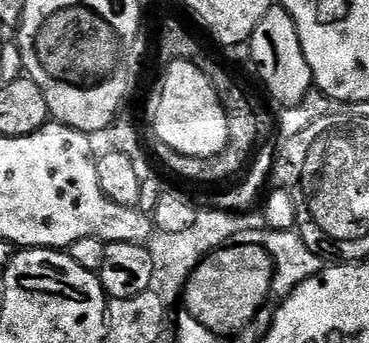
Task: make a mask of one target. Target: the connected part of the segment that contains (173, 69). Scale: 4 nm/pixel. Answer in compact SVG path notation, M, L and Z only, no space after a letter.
M171 59L166 73L162 76L162 85L158 88L158 105L154 108L154 132L158 135L158 144L164 148L171 148L185 156L192 158L212 158L224 150L230 141L228 118L212 82L196 64L187 60Z

